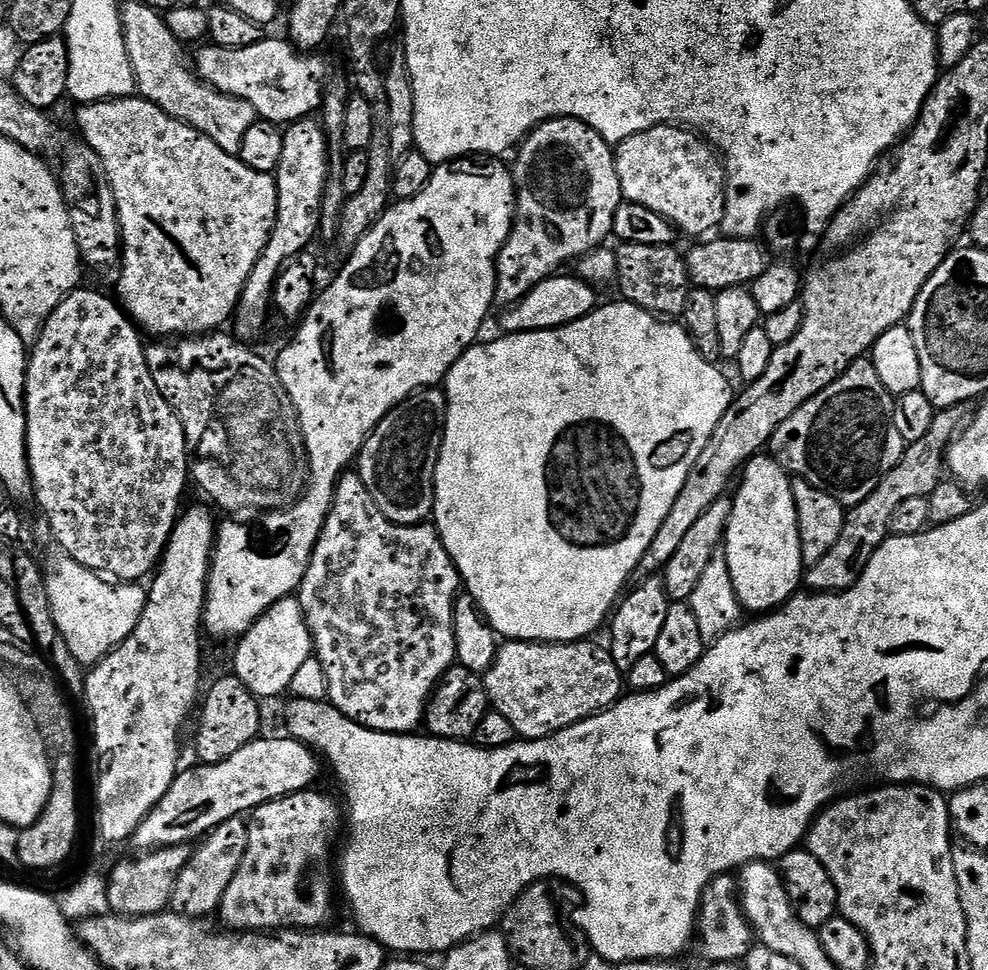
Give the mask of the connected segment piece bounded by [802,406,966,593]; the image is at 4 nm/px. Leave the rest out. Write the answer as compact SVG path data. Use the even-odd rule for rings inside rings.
M960 406L937 411L934 426L930 426L930 434L925 434L923 438L918 438L918 442L907 445L900 463L894 466L894 470L890 470L890 474L882 478L882 482L878 482L874 494L870 494L870 498L851 505L847 509L842 534L838 534L838 542L830 546L830 554L826 554L826 558L811 565L802 577L803 583L809 584L807 587L811 591L844 592L858 582L858 578L866 570L872 553L890 535L888 527L894 509L902 502L908 501L909 498L929 496L934 486L940 484L942 479L940 468L942 472L946 464L948 445L956 439L966 423L964 411L965 409Z

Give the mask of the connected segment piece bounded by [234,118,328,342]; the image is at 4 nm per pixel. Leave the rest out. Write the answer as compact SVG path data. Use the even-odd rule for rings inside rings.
M316 118L297 120L295 124L289 124L283 129L284 141L282 142L282 162L278 162L276 171L276 189L278 190L278 214L272 227L270 238L254 266L250 270L250 278L240 295L240 305L234 313L235 335L241 341L253 342L264 332L264 326L268 322L268 311L273 311L272 291L276 288L276 279L280 271L301 252L307 252L313 246L312 239L320 232L320 207L324 201L324 191L328 185L328 135L324 133L323 123Z

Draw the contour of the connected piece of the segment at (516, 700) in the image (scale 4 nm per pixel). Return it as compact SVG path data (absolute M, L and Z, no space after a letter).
M591 639L571 644L508 640L496 649L490 670L483 673L489 705L502 714L525 740L541 740L611 708L626 688L611 651Z

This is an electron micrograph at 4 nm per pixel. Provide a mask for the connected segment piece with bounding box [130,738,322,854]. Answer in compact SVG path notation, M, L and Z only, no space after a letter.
M257 738L251 740L238 754L226 758L226 762L217 764L197 763L196 768L185 767L177 775L175 782L166 790L166 794L148 812L138 830L132 835L130 844L137 849L137 853L154 852L157 848L173 848L179 844L191 845L199 841L201 837L217 828L222 822L226 822L235 816L244 816L251 813L253 808L262 806L271 800L277 800L283 796L289 796L295 792L306 792L313 787L312 784L320 776L321 759L308 745L300 740L283 738L284 740L264 740Z

